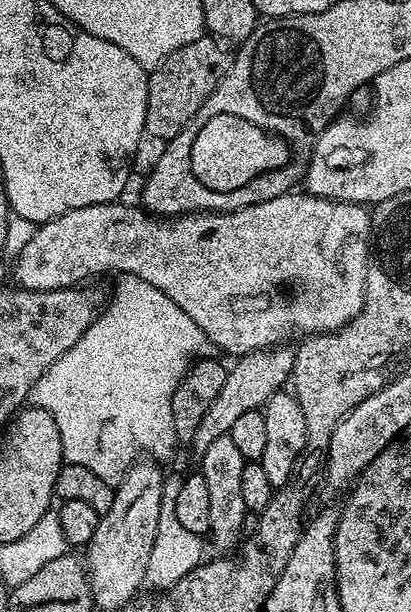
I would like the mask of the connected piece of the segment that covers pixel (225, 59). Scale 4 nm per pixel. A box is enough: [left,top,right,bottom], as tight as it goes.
[145,36,231,140]

